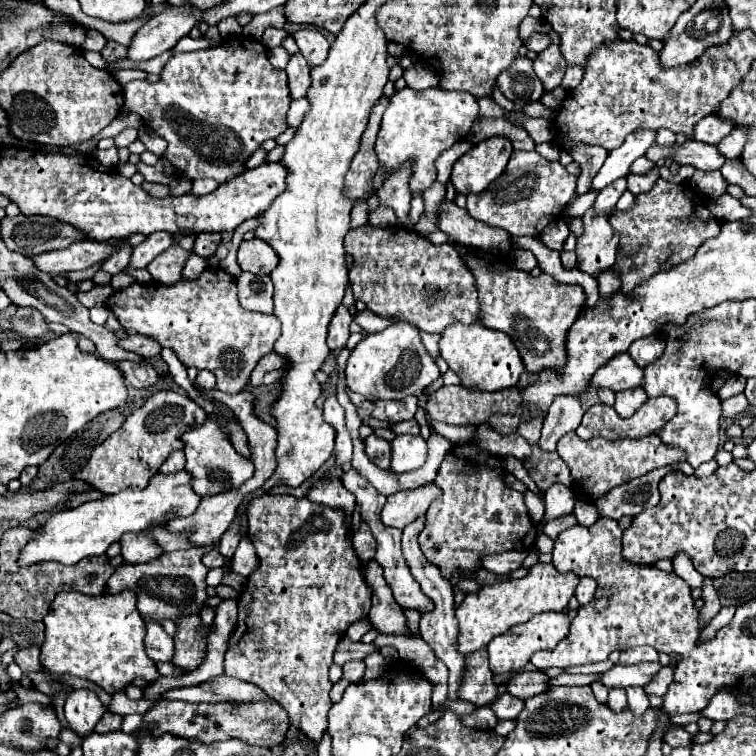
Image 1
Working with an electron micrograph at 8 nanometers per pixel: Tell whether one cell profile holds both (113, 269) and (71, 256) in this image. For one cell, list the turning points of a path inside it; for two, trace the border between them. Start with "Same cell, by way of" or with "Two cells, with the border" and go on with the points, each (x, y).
Two cells, with the border (104, 261), (112, 257), (114, 253), (117, 253), (117, 250), (122, 245)

